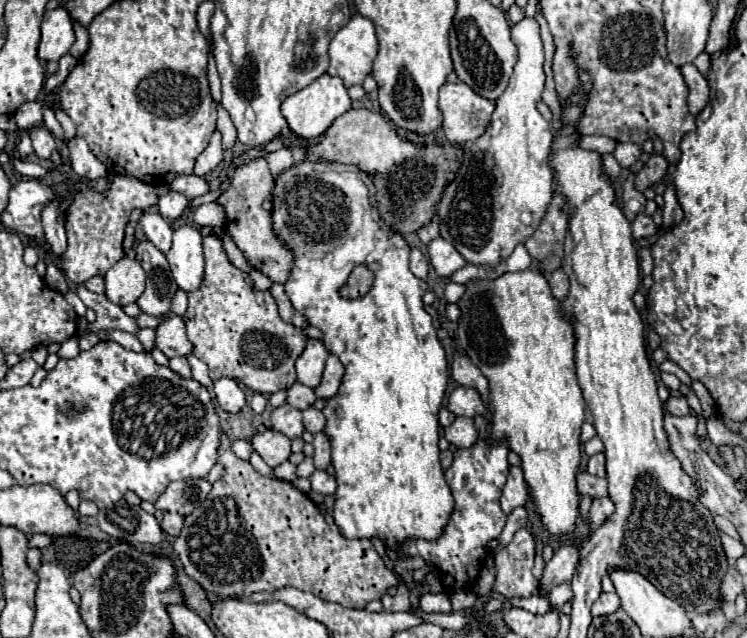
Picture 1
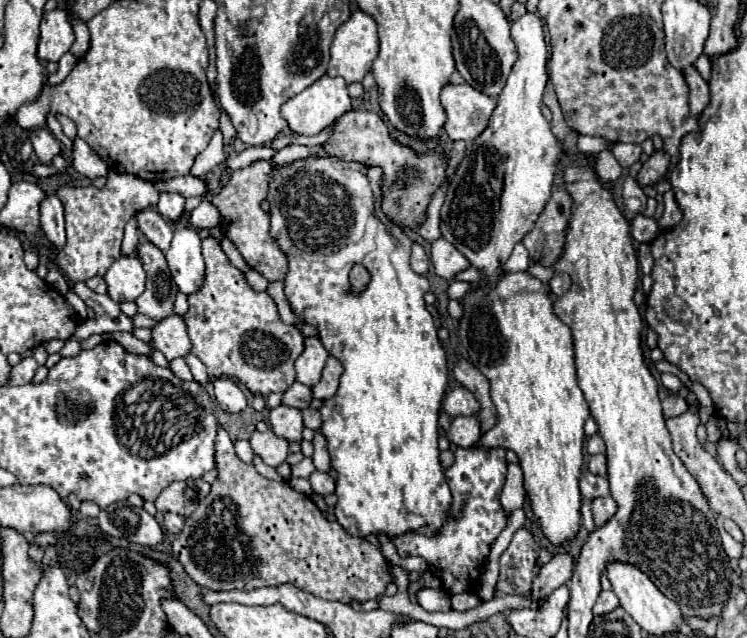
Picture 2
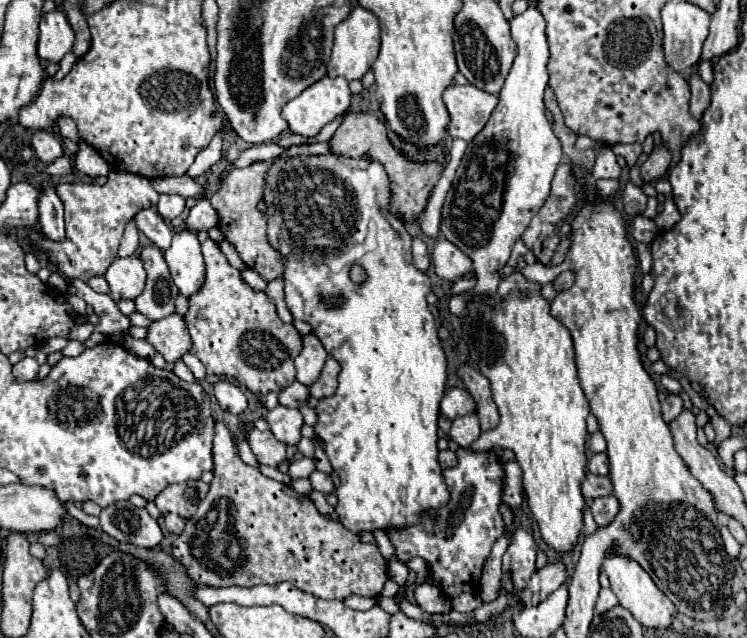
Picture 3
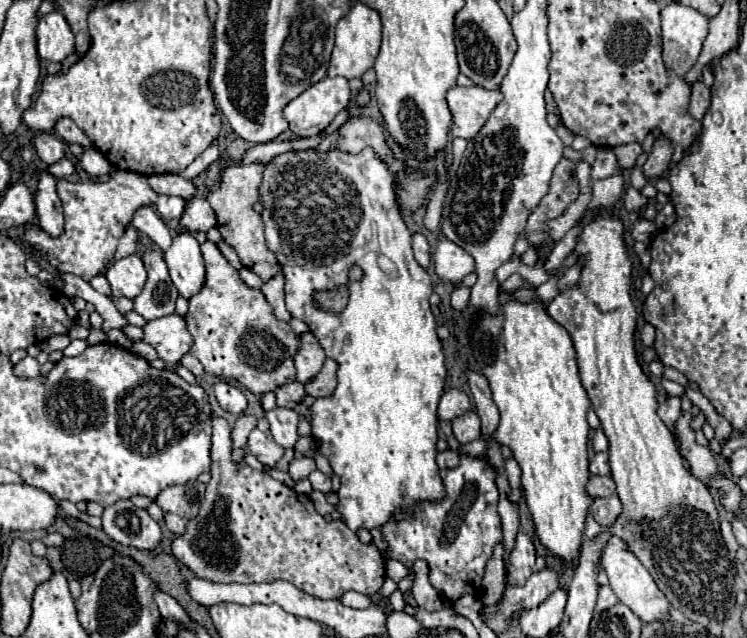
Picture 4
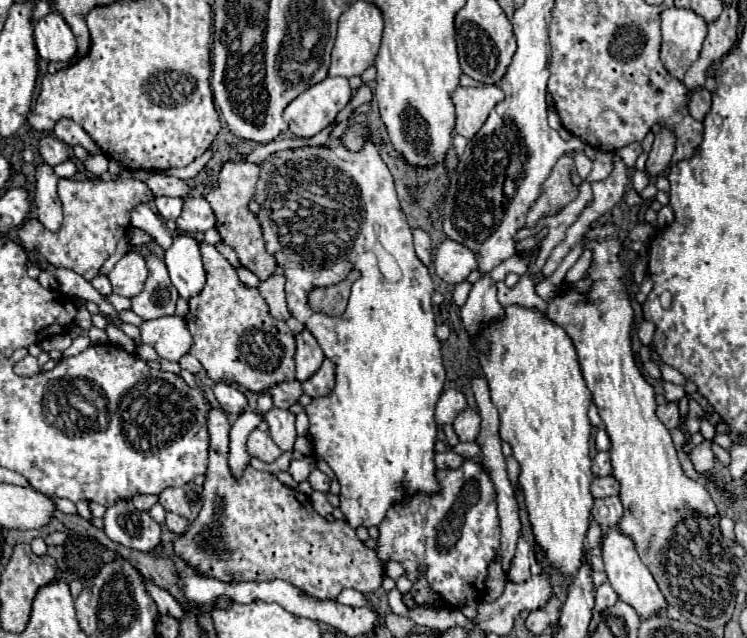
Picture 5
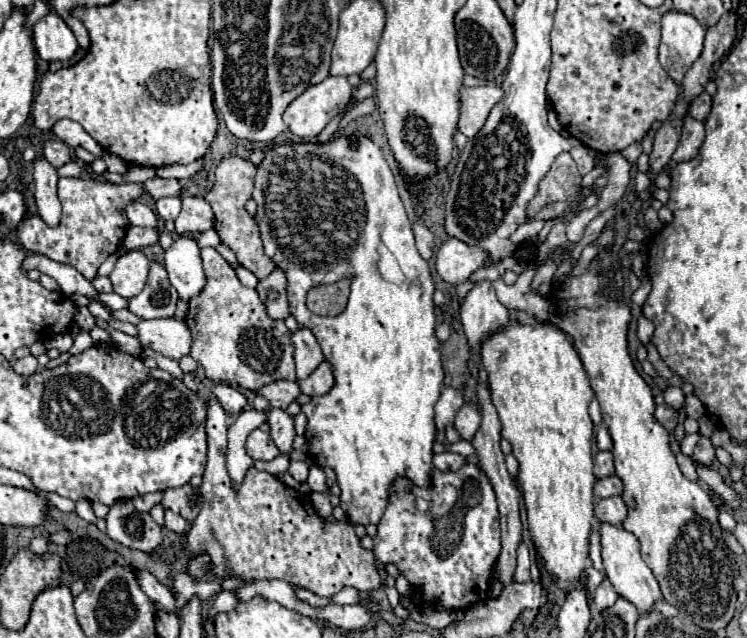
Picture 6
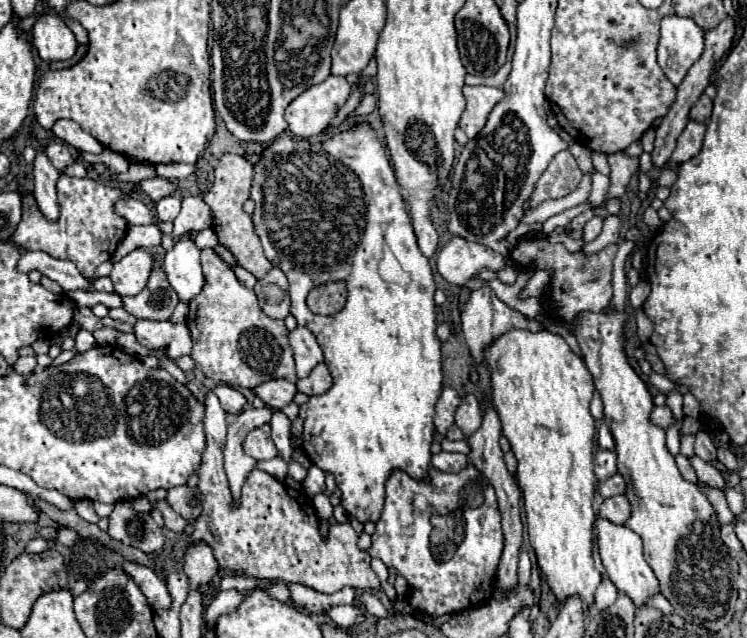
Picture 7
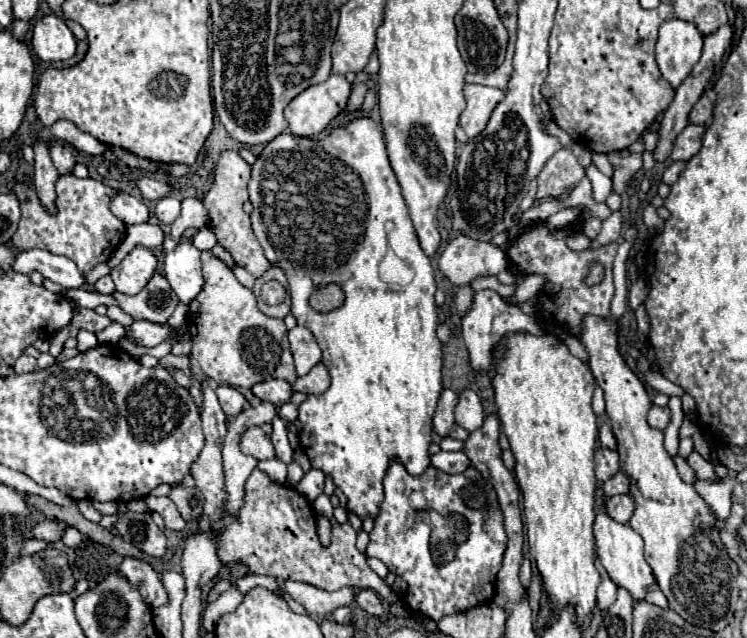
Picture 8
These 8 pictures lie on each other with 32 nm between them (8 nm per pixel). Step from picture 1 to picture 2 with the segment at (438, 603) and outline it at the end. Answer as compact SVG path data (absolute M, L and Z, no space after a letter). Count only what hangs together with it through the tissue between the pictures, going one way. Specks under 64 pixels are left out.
M420 590L418 604L428 612L448 612L450 610L450 596L444 590Z

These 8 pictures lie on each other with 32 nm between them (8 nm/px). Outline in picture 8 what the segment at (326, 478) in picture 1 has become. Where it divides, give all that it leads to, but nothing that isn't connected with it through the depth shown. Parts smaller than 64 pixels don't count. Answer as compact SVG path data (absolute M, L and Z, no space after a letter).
M312 468L296 486L300 494L304 494L308 500L314 500L318 494L324 492L324 472L318 468Z

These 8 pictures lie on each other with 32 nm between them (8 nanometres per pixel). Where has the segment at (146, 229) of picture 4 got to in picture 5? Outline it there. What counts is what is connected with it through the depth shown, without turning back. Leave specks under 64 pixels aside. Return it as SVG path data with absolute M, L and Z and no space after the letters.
M140 204L132 210L132 226L134 228L140 228L144 230L146 234L152 236L152 240L162 248L162 250L168 250L170 244L172 244L172 234L168 232L166 224L156 216L156 212L146 206L146 204Z

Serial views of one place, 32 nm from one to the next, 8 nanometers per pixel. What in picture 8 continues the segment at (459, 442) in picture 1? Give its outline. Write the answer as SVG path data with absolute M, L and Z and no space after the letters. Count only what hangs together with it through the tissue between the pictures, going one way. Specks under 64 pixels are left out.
M464 390L460 394L460 402L456 406L456 424L462 426L466 432L474 432L484 422L482 402L472 390Z

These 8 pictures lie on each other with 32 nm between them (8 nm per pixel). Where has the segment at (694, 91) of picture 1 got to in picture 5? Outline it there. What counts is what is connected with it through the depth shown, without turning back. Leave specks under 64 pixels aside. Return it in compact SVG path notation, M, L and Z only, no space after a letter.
M700 88L700 92L692 92L690 96L690 104L688 104L688 112L692 118L696 120L704 120L706 112L710 110L710 92L706 88Z

